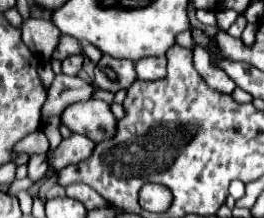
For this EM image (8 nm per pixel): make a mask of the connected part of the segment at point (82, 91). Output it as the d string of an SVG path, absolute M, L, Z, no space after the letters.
M57 75L55 81L51 83L51 87L47 89L47 101L43 105L43 127L47 125L49 117L61 115L67 105L91 99L93 91L95 91L95 87L83 79Z

